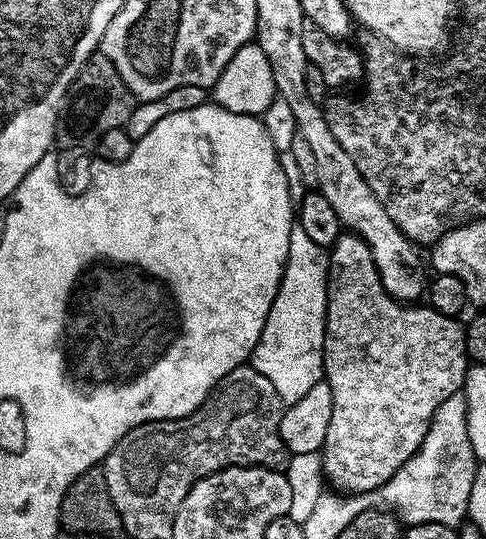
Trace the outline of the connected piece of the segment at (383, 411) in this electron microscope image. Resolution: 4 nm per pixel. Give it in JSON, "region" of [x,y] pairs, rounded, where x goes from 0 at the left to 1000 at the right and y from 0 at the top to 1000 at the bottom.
{"region":[[[720,432],[700,434],[693,449],[677,460],[677,486],[673,492],[673,594],[669,596],[669,640],[665,642],[665,692],[669,707],[677,714],[677,722],[685,729],[685,774],[677,774],[677,803],[669,803],[669,818],[665,820],[665,835],[660,839],[665,848],[665,878],[675,898],[681,896],[691,913],[720,915],[726,918],[749,918],[755,911],[774,911],[784,900],[792,900],[792,892],[800,892],[809,885],[809,878],[817,878],[817,870],[825,870],[825,863],[833,855],[842,855],[842,848],[850,848],[850,840],[858,840],[858,833],[866,826],[866,818],[874,818],[874,803],[883,803],[883,788],[891,781],[891,774],[899,766],[899,759],[907,751],[907,744],[916,744],[924,737],[947,731],[953,707],[961,699],[965,686],[965,668],[961,662],[961,649],[957,647],[957,607],[942,590],[909,584],[889,573],[885,566],[840,566],[823,562],[821,557],[811,555],[802,544],[792,536],[792,529],[784,529],[784,514],[776,506],[776,492],[767,484],[767,469],[759,462],[759,455],[739,436],[724,436]]]}

